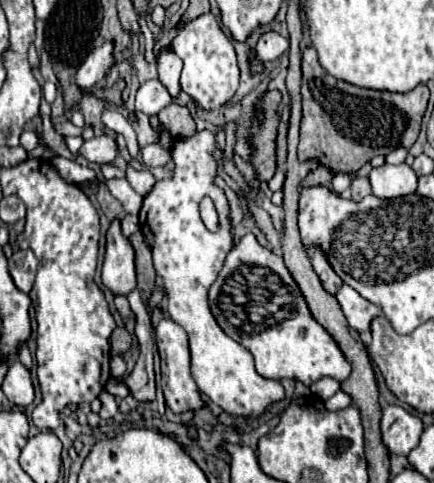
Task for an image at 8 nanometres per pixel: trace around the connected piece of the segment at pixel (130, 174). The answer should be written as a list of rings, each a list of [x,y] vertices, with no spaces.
[[[127,165],[125,177],[127,177],[129,185],[133,187],[133,191],[135,191],[135,193],[139,193],[141,197],[145,197],[145,195],[147,195],[147,193],[153,189],[153,185],[155,185],[155,177],[153,177],[153,175],[151,175],[147,169],[137,171],[135,167]]]

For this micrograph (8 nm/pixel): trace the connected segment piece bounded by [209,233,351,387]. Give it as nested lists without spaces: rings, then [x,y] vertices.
[[[247,233],[227,255],[225,265],[217,277],[217,281],[209,289],[209,305],[215,321],[221,325],[221,329],[235,341],[239,341],[243,347],[247,347],[255,357],[257,373],[267,379],[297,379],[305,383],[307,387],[321,377],[331,377],[335,381],[345,381],[351,373],[351,367],[347,359],[343,357],[341,349],[333,341],[333,337],[311,317],[307,303],[289,275],[283,257],[269,251],[267,247],[261,247],[255,239],[255,235]]]

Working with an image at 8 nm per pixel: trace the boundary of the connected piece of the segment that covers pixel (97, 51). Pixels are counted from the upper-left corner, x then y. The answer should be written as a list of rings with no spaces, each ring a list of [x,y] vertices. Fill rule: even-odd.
[[[103,43],[103,45],[95,47],[75,75],[77,85],[85,91],[93,89],[93,85],[107,75],[109,67],[113,63],[115,63],[113,61],[113,43]]]

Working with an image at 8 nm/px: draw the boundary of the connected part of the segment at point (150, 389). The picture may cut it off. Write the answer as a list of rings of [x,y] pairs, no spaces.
[[[137,289],[131,291],[127,299],[131,303],[131,311],[133,311],[136,319],[134,332],[138,339],[140,355],[137,363],[135,363],[135,369],[125,377],[117,377],[117,381],[127,385],[131,395],[137,401],[147,403],[147,401],[155,399],[154,341],[150,331],[151,320]]]

